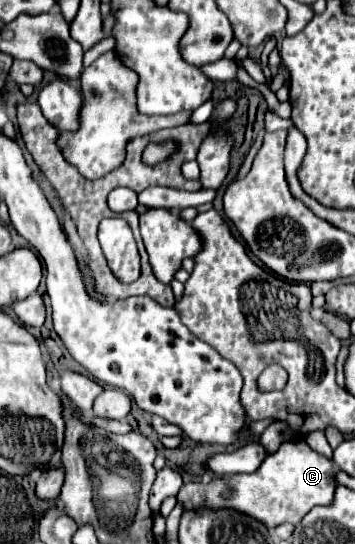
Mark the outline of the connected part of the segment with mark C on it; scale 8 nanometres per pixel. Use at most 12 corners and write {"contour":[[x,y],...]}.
{"contour":[[295,437],[255,473],[187,483],[185,509],[231,507],[267,527],[331,505],[333,461]]}

